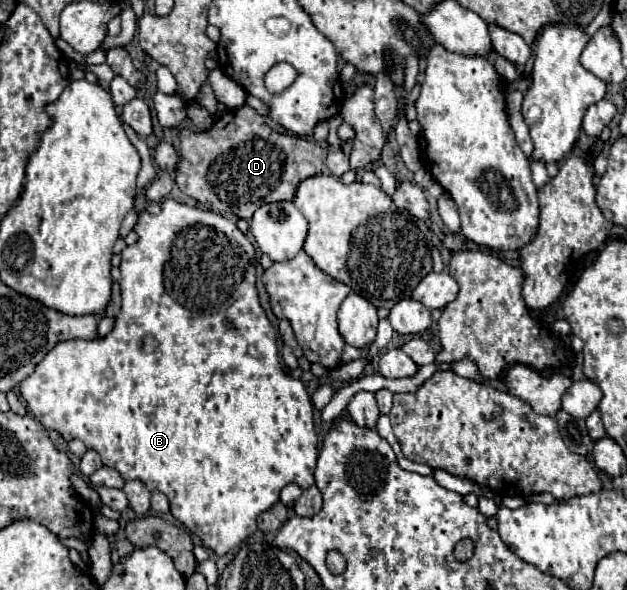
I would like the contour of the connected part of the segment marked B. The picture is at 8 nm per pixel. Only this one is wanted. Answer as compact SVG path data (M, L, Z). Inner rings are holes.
M166 199L158 215L150 215L144 211L134 229L138 233L138 241L122 251L122 263L120 263L122 311L116 317L116 327L112 329L112 333L94 341L60 341L36 365L34 373L20 383L20 393L26 399L32 415L46 429L58 431L66 441L72 441L72 439L84 441L88 449L94 449L102 457L102 463L106 467L120 471L124 481L140 479L148 485L150 491L162 491L170 499L170 513L174 515L174 519L178 519L186 529L196 533L202 539L202 543L208 549L212 549L216 555L226 555L230 549L240 545L248 535L256 533L258 515L278 503L282 487L286 487L288 483L296 483L302 489L314 485L318 437L312 423L312 403L302 381L292 379L290 373L284 369L284 363L280 367L276 333L264 309L260 307L258 293L256 293L254 245L236 227L234 221L228 221L212 211L202 211L196 207L182 205L174 199ZM148 333L154 335L158 341L156 351L150 355L142 351L142 339ZM250 345L256 351L260 351L260 357L250 355Z

